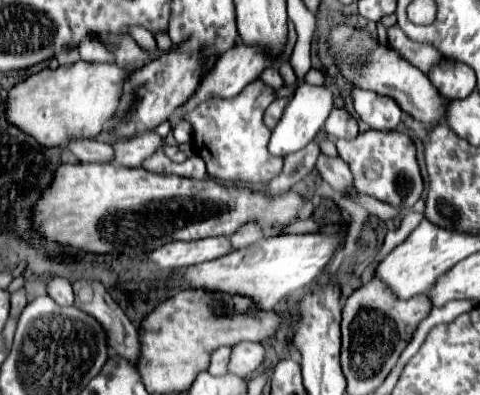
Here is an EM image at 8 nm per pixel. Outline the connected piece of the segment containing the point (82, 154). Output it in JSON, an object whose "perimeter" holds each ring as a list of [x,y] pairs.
{"perimeter":[[[75,139],[75,141],[67,143],[67,147],[83,163],[113,163],[111,143],[91,141],[91,139]]]}

